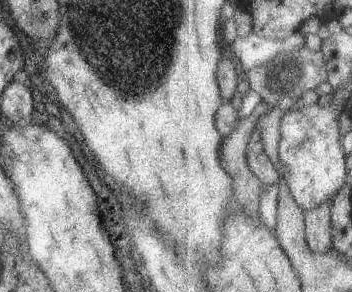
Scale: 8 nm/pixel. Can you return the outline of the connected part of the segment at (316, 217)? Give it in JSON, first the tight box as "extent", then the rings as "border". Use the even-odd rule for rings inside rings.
{"extent":[305,200,333,254],"border":[[[332,200],[325,201],[319,207],[305,213],[307,224],[307,241],[314,253],[331,254],[333,250],[331,228]]]}

